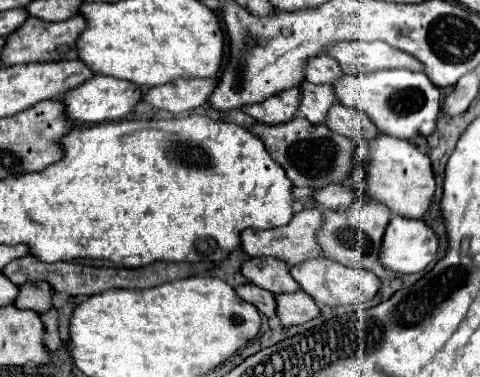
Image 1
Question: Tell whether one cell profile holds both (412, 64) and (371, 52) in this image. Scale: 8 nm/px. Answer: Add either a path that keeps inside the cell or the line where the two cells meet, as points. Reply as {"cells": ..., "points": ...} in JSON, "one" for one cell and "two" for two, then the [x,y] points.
{"cells":"one","points":[[391,63]]}

